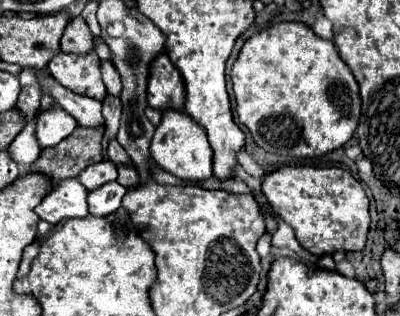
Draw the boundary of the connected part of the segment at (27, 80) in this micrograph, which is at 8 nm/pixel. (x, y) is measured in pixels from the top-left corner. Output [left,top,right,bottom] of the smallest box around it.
[16,69,40,123]

